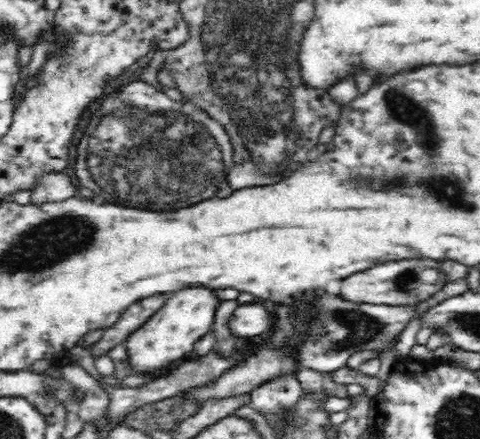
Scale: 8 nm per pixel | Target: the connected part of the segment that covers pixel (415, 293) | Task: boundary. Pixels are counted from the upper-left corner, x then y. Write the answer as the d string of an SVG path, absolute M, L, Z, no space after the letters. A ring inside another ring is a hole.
M410 258L410 260L398 260L398 262L388 262L382 266L374 266L366 272L356 272L354 276L348 276L342 280L342 290L339 296L342 299L357 303L366 304L389 304L390 306L404 306L404 304L418 304L438 292L448 282L446 273L441 269L438 262L422 258ZM426 268L437 270L439 278L435 284L422 283L422 272ZM412 280L412 282L410 282Z

